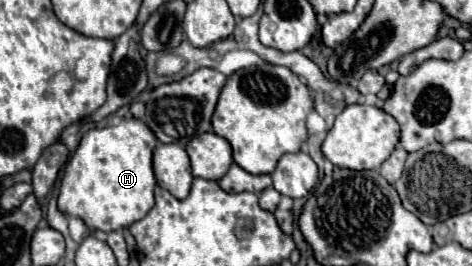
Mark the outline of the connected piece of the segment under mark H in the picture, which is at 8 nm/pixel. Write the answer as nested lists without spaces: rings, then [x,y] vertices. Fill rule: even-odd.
[[[125,119],[119,125],[109,125],[103,129],[89,129],[81,143],[65,167],[65,175],[61,179],[59,191],[59,209],[69,217],[81,217],[87,227],[93,231],[117,231],[121,227],[129,227],[131,223],[143,219],[147,211],[153,207],[153,191],[155,191],[155,175],[153,175],[153,149],[157,145],[155,135],[141,119]]]

